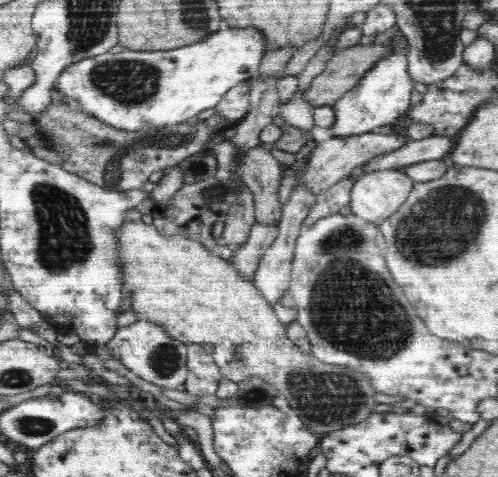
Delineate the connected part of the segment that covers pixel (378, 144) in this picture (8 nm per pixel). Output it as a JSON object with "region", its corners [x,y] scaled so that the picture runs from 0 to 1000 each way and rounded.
{"region":[[[759,273],[745,279],[717,281],[711,287],[669,285],[655,296],[641,298],[631,308],[631,314],[627,314],[620,338],[600,363],[594,363],[586,350],[572,356],[558,392],[560,421],[566,432],[574,428],[594,386],[608,386],[618,398],[624,398],[627,407],[639,409],[643,403],[659,398],[663,390],[671,390],[681,377],[701,371],[711,352],[739,344],[743,335],[765,323],[799,314],[799,310],[811,306],[817,298],[815,287],[807,287],[797,279],[787,277],[771,283]]]}

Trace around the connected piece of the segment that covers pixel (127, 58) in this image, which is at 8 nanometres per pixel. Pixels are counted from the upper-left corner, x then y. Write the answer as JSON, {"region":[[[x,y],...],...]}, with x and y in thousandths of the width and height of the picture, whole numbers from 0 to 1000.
{"region":[[[454,61],[426,71],[426,80],[410,80],[410,88],[394,88],[386,96],[369,96],[357,105],[271,107],[249,103],[245,109],[199,113],[167,128],[151,130],[120,153],[114,180],[133,203],[141,203],[163,220],[173,239],[193,252],[245,270],[251,277],[281,277],[289,270],[329,270],[345,262],[365,262],[378,247],[390,247],[442,218],[454,193],[500,164],[514,161],[530,113],[528,80],[522,71],[498,71],[498,63]]]}

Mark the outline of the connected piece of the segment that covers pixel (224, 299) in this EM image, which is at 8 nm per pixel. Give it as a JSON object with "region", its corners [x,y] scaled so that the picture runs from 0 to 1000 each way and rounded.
{"region":[[[295,457],[283,463],[249,459],[243,472],[227,486],[227,499],[233,497],[241,503],[241,532],[245,532],[245,562],[249,562],[249,595],[253,595],[253,604],[269,616],[269,642],[265,642],[265,650],[277,658],[277,667],[293,667],[293,675],[305,675],[309,681],[323,683],[323,690],[331,692],[331,698],[337,700],[341,709],[349,709],[365,721],[402,721],[402,725],[410,727],[410,734],[426,746],[426,755],[430,755],[430,761],[438,767],[446,790],[454,790],[458,797],[474,803],[486,801],[506,788],[518,788],[530,795],[530,799],[538,799],[556,818],[560,828],[570,830],[570,834],[578,839],[584,866],[596,868],[612,893],[631,912],[639,910],[643,916],[651,914],[651,910],[659,912],[661,908],[687,901],[687,897],[699,893],[711,893],[711,889],[723,889],[723,885],[731,885],[735,876],[743,876],[743,868],[751,866],[755,851],[761,847],[751,836],[759,820],[741,805],[741,792],[727,790],[723,782],[711,776],[653,761],[645,763],[627,740],[616,744],[606,738],[606,732],[598,730],[590,717],[584,717],[576,709],[572,681],[562,675],[548,644],[530,627],[530,621],[526,621],[514,604],[508,589],[482,577],[482,568],[470,560],[470,551],[426,535],[414,516],[390,507],[378,499],[376,493],[329,493],[317,476],[309,474],[303,461]]]}

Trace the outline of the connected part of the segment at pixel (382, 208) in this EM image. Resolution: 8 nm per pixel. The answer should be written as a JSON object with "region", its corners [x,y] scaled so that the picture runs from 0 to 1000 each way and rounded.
{"region":[[[799,354],[729,365],[705,394],[701,430],[711,451],[761,472],[815,423],[831,386]]]}

